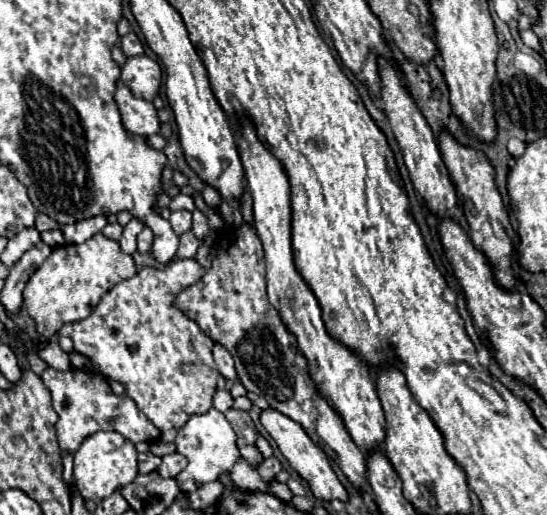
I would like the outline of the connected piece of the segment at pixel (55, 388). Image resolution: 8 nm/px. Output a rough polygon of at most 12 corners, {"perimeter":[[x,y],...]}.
{"perimeter":[[47,369],[59,447],[117,431],[133,443],[161,431],[95,371]]}

